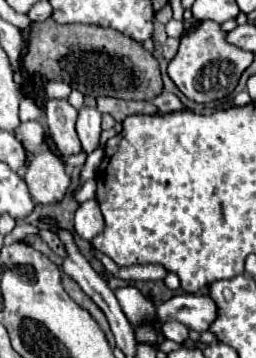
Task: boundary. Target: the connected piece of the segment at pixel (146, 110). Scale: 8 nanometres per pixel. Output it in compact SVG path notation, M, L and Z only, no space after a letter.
M98 97L98 111L110 113L118 123L133 114L153 115L158 113L157 108L150 102L116 99L116 97Z

